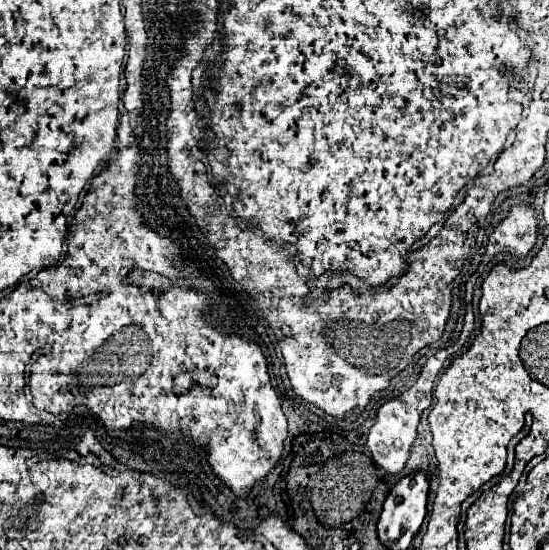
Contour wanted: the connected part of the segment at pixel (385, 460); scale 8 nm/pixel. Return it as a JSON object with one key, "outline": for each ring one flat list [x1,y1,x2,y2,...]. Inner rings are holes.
{"outline":[[463,326,463,328,462,328,462,330,461,330,461,333,460,333,460,335,459,335,459,339,458,339,458,341,457,341,457,342,456,342,456,343,454,343,454,344,453,344,453,345,451,345,451,346,449,346,449,347,448,347,448,348,445,348,445,349,442,349,442,350,440,350,440,351,439,351,439,352,437,352,437,353,436,353,436,354,435,354,435,355,433,355,433,356,431,356,431,357,429,357,429,358,428,358,428,360,427,360,427,362,426,362,426,364,425,364,425,365,424,365,424,367,423,367,423,368,422,368,422,372,420,372,420,376,418,376,418,380,416,380,416,384,414,384,414,386,412,386,412,388,410,388,410,390,406,390,406,392,402,392,402,394,400,394,400,396,398,396,398,398,392,398,392,400,388,400,388,402,386,402,386,404,382,404,382,406,380,406,380,408,378,408,378,414,376,414,376,422,374,422,374,426,372,426,372,428,370,428,370,434,368,434,368,448,370,448,370,454,372,454,372,460,374,460,374,462,376,462,376,464,378,464,378,466,382,466,382,468,384,468,384,470,386,470,386,472,388,472,388,474,398,474,398,472,400,472,400,470,402,470,402,468,404,468,404,464,406,464,406,460,408,460,408,450,410,450,410,446,412,446,412,442,414,442,414,438,416,438,416,426,418,426,418,422,420,422,420,414,422,414,422,412,424,412,424,410,426,410,426,408,428,408,428,406,430,406,430,404,432,404,432,386,434,386,434,385,435,385,435,383,434,383,434,382,435,382,435,379,436,379,436,377,437,377,437,376,438,376,438,374,439,374,439,373,440,373,440,371,441,371,441,369,442,369,442,368,443,368,443,366,444,366,444,364,445,364,445,362,446,362,446,360,447,360,447,359,448,359,448,358,449,358,449,357,450,357,450,356,452,356,452,355,453,355,453,354,456,354,456,353,458,353,458,352,459,352,459,351,460,351,460,350,461,350,461,348,462,348,462,347,463,347,463,345,464,345,464,344,465,344,465,343,466,343,466,342,467,342,467,340,468,340,468,338,469,338,469,337,470,337,470,335,471,335,471,333,472,333,472,331,473,331,473,329,474,329,474,326,472,326,472,330,468,330,468,326]]}

